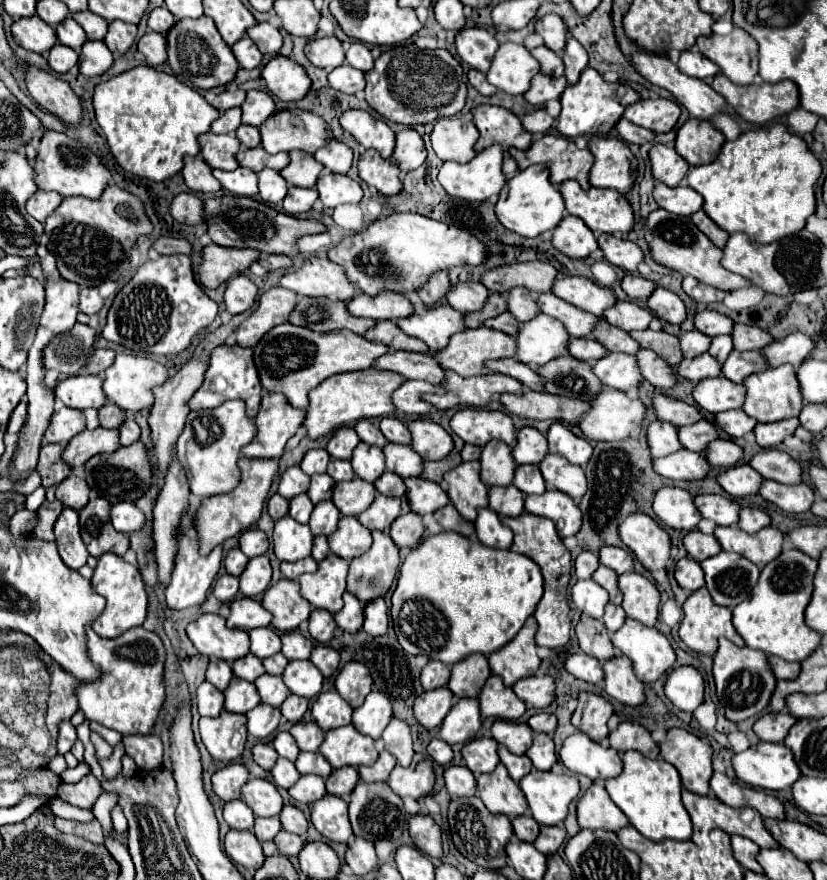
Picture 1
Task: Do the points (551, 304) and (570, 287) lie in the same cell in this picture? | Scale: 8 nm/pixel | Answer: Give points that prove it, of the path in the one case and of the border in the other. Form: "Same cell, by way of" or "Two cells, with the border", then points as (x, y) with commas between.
Two cells, with the border (552, 292), (557, 297), (567, 301), (567, 303), (600, 318)

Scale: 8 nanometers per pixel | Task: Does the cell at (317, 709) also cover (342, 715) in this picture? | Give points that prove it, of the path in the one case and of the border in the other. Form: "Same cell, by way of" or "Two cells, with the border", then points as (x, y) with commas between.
Same cell, by way of (330, 706)

